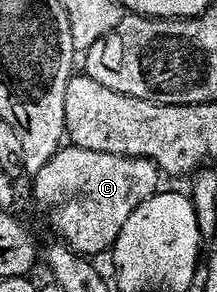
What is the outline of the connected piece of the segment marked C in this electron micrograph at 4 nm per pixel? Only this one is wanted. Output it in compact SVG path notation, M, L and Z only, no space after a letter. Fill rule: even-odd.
M65 146L57 156L34 177L36 184L36 200L44 208L52 211L52 224L61 232L63 243L73 248L75 252L89 258L97 258L111 253L118 242L118 234L122 234L122 226L157 192L161 191L162 173L153 160L134 156L119 156L118 154L102 154L94 150Z

